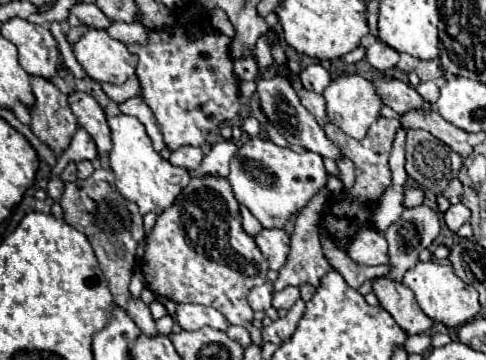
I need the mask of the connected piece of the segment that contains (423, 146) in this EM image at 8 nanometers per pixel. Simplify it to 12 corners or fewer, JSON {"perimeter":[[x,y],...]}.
{"perimeter":[[408,130],[406,172],[438,192],[456,178],[460,154],[426,130]]}

